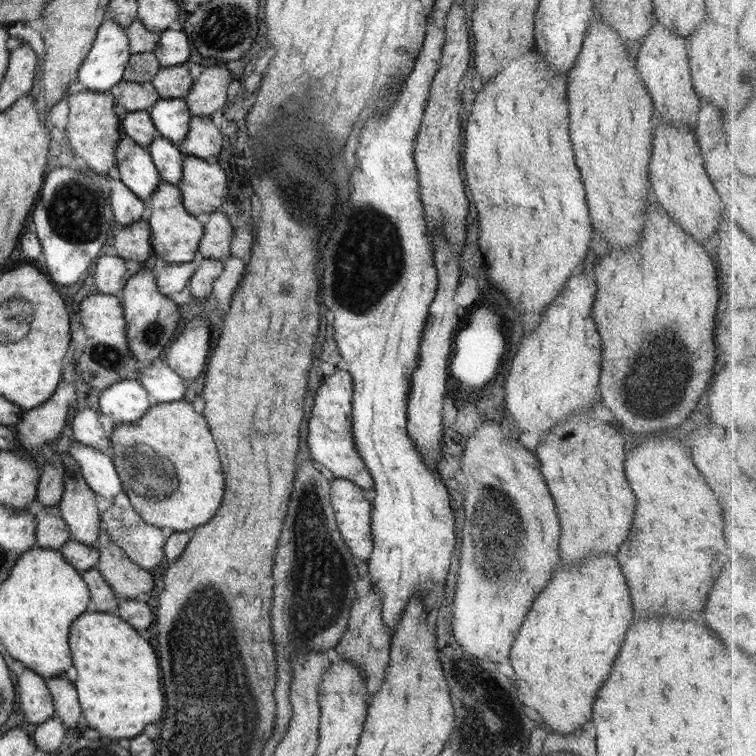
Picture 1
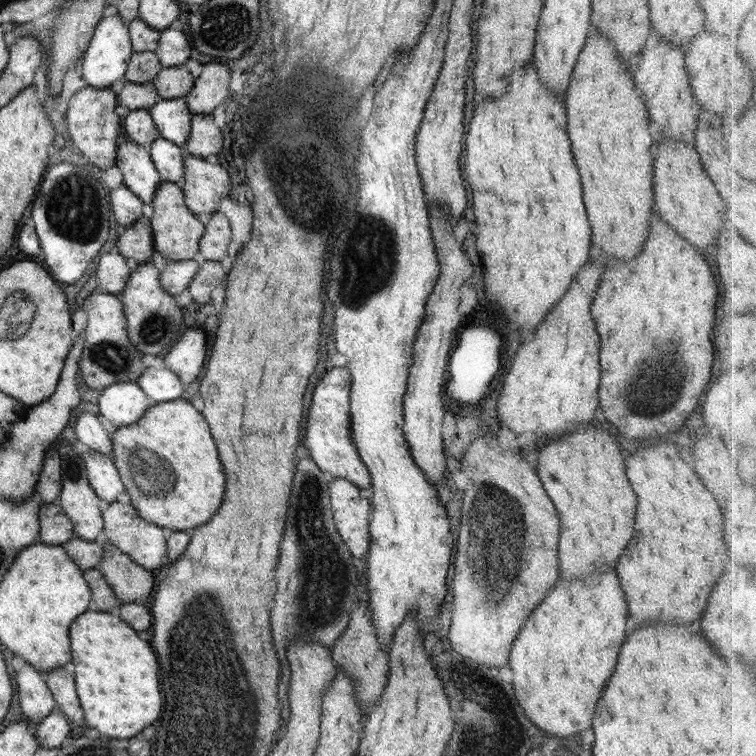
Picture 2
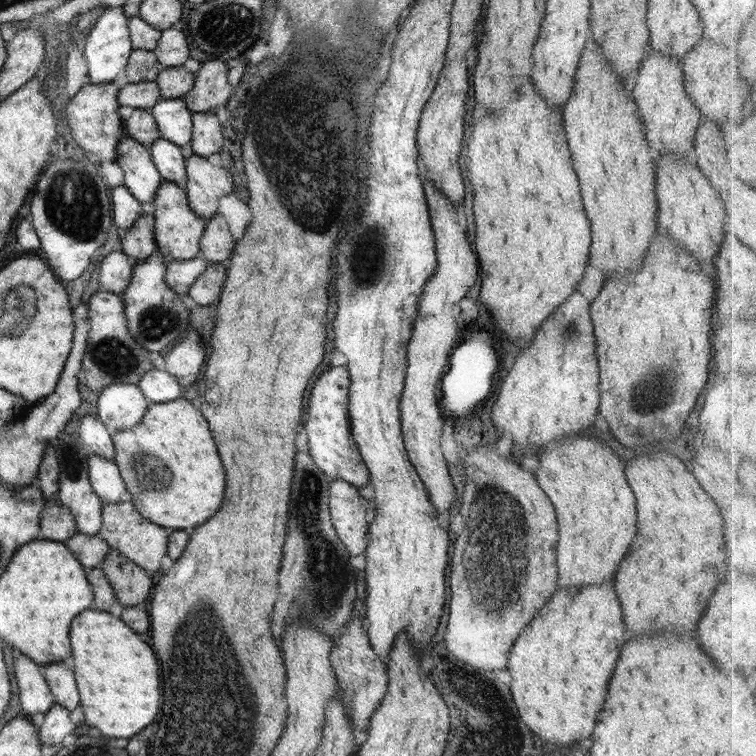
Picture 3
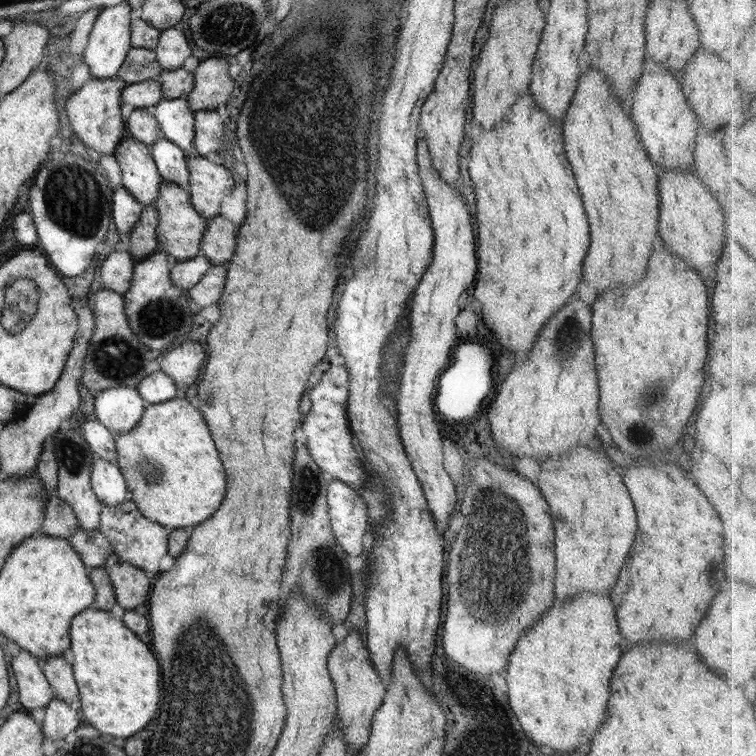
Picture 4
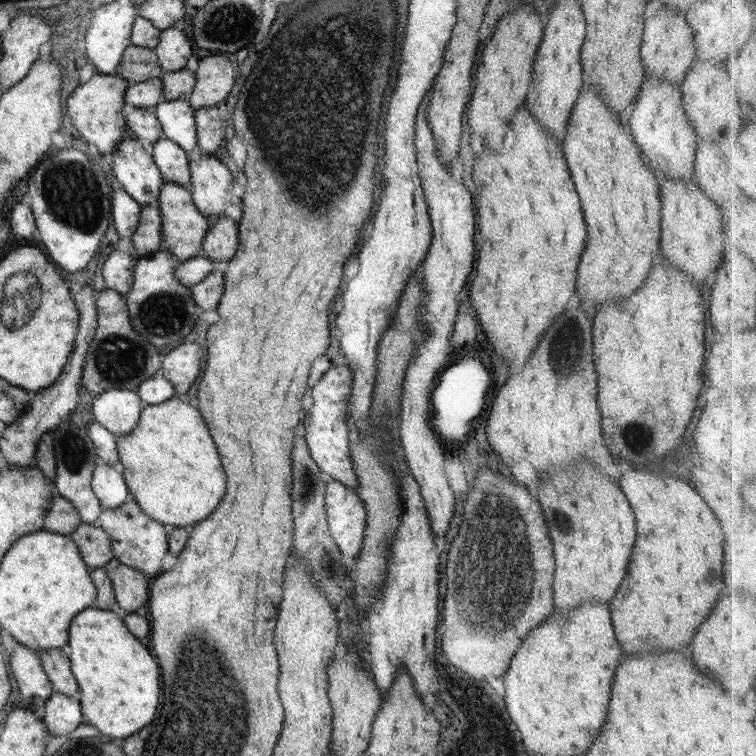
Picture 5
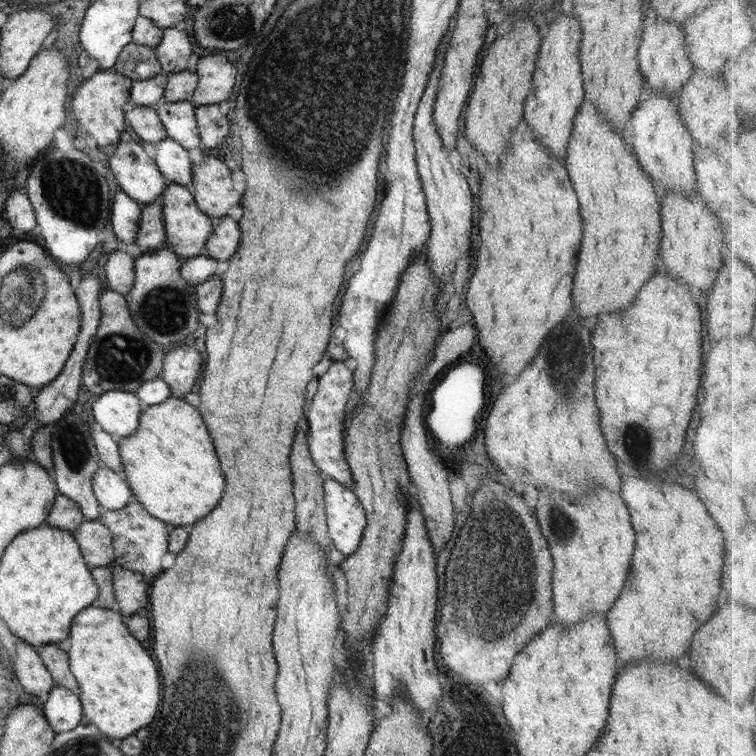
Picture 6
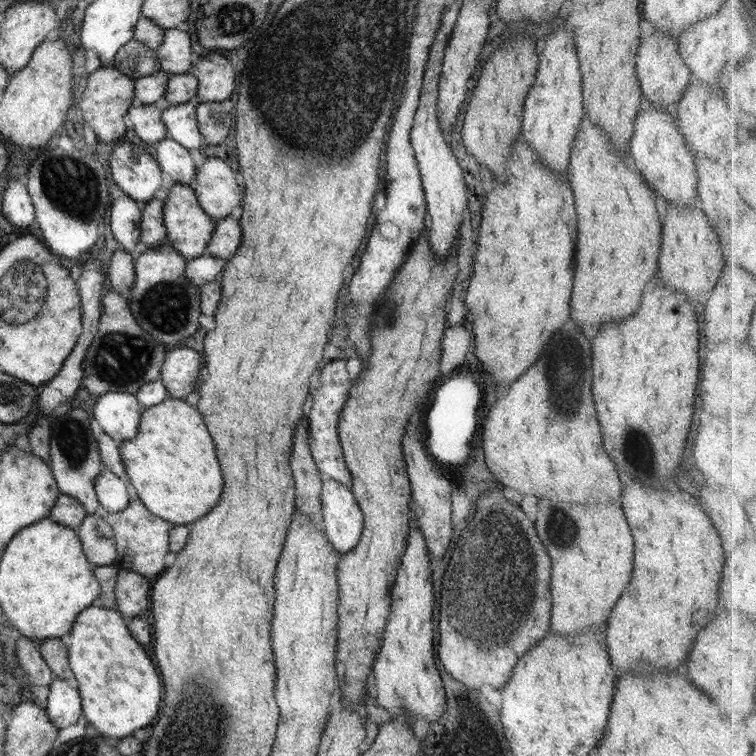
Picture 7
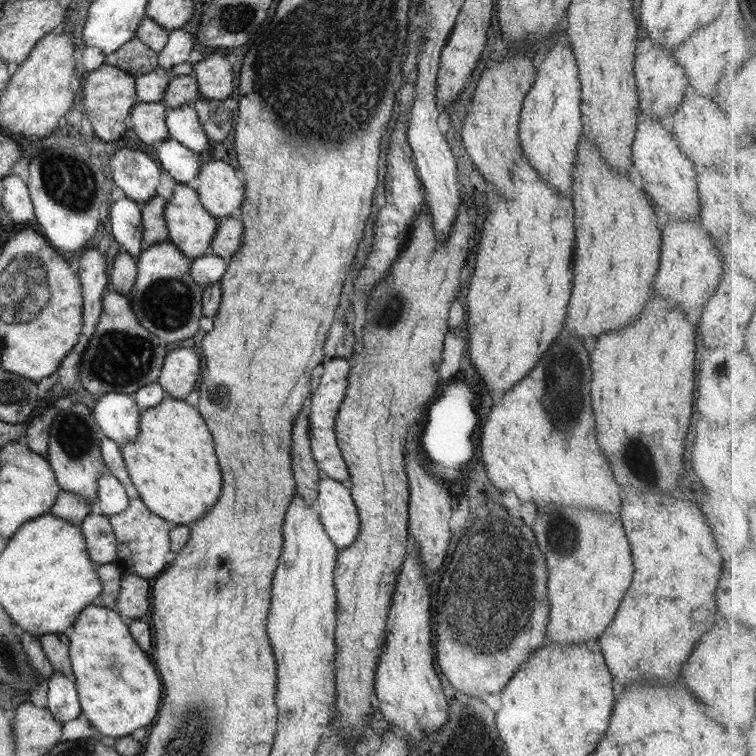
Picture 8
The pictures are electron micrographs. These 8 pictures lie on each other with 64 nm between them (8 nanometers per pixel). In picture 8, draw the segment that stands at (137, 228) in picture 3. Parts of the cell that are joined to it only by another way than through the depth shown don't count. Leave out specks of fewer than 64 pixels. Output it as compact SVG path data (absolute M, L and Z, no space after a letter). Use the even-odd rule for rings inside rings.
M155 196L141 208L143 240L150 245L168 241L169 232L164 218L164 198Z

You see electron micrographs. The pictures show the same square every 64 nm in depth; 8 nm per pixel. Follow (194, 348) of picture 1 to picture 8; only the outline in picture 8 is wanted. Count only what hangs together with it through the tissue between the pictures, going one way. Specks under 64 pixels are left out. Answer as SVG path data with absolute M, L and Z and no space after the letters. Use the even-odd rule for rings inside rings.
M176 348L166 356L157 382L168 396L184 401L196 388L200 370L202 361L194 350Z

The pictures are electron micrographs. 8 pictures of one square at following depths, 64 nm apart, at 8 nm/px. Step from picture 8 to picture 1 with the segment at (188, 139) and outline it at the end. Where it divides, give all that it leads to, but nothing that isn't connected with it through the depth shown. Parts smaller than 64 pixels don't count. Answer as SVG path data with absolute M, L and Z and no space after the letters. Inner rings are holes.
M159 98L148 111L161 136L179 147L188 134L193 117L187 102L184 99Z

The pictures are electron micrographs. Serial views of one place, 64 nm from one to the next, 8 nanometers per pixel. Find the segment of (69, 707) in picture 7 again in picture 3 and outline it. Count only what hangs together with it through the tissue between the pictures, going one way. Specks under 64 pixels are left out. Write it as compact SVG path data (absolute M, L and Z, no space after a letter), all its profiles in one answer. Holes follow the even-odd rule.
M56 703L45 715L44 724L38 729L42 744L58 745L76 728L72 714L63 704Z

